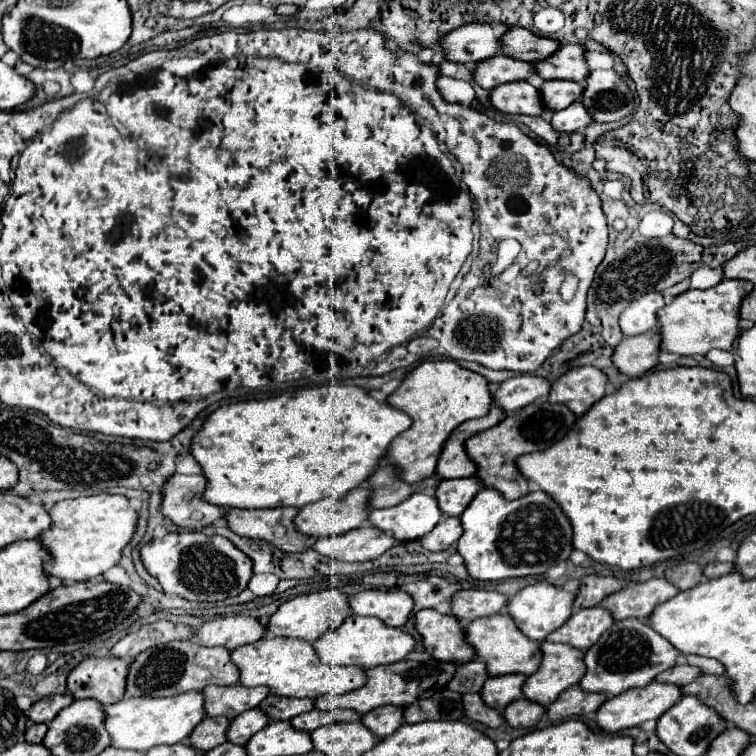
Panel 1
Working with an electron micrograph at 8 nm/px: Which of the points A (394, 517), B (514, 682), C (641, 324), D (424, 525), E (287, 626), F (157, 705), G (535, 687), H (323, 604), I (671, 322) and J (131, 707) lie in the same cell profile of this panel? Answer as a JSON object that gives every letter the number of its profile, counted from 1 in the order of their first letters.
{"A":1,"B":2,"C":3,"D":1,"E":4,"F":5,"G":6,"H":4,"I":7,"J":5}

